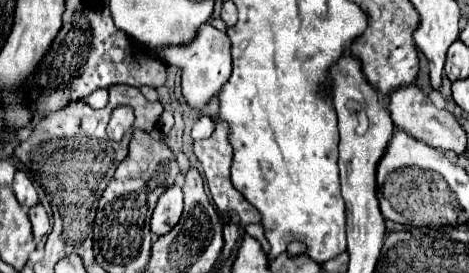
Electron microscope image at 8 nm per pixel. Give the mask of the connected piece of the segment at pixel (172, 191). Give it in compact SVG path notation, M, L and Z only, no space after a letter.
M175 183L157 201L157 207L151 217L151 231L155 235L165 235L181 219L181 213L183 213L183 191Z

